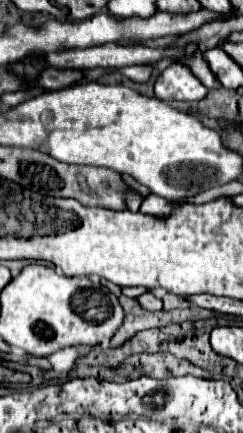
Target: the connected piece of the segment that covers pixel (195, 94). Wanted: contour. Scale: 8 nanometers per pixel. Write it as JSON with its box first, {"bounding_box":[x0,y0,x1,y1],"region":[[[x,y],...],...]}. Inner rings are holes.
{"bounding_box":[155,64,207,100],"region":[[[171,64],[155,82],[155,96],[161,100],[203,100],[207,88],[183,64]]]}

